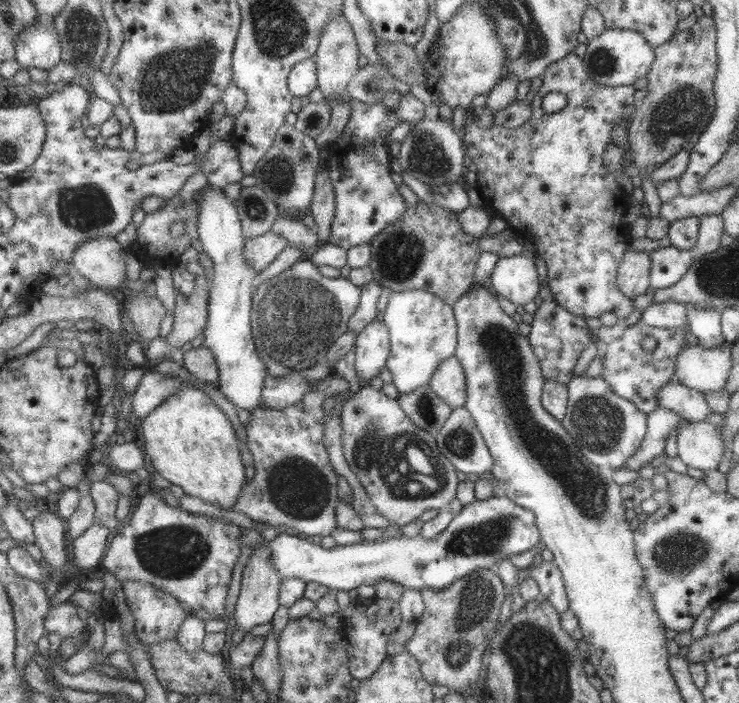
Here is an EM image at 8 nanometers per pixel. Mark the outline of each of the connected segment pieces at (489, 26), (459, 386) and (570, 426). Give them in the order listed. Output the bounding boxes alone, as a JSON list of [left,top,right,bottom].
[[423,3,506,111],[428,356,467,408],[560,376,646,469]]

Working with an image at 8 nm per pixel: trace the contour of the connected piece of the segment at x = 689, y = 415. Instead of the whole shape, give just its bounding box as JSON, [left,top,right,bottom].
[656,379,711,422]

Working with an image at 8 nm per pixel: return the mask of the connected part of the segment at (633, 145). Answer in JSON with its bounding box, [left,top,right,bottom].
[627,16,716,170]

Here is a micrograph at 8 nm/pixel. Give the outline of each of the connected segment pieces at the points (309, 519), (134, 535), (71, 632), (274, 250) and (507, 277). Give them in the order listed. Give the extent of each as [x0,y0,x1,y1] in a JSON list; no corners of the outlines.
[[230,376,349,537],[102,489,243,616],[45,600,87,638],[246,232,290,273],[490,254,540,305]]

